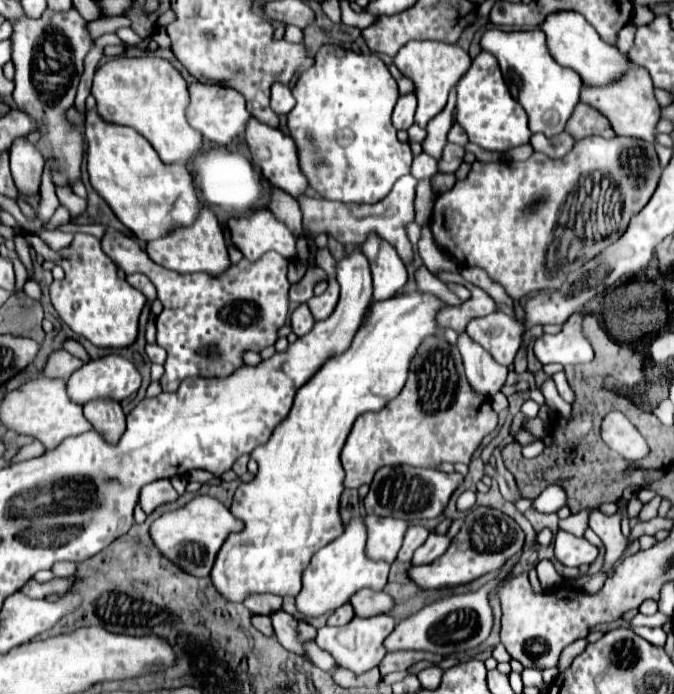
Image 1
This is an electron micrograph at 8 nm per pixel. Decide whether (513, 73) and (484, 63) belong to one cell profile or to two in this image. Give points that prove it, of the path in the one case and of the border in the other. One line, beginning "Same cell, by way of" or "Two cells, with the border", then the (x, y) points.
Two cells, with the border (483, 51), (489, 52), (498, 60), (498, 65), (509, 87), (511, 96), (527, 112), (529, 130), (531, 130), (532, 134)

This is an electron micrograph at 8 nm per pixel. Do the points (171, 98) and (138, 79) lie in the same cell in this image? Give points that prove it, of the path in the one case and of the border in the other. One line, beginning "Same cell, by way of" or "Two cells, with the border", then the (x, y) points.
Same cell, by way of (143, 72)

